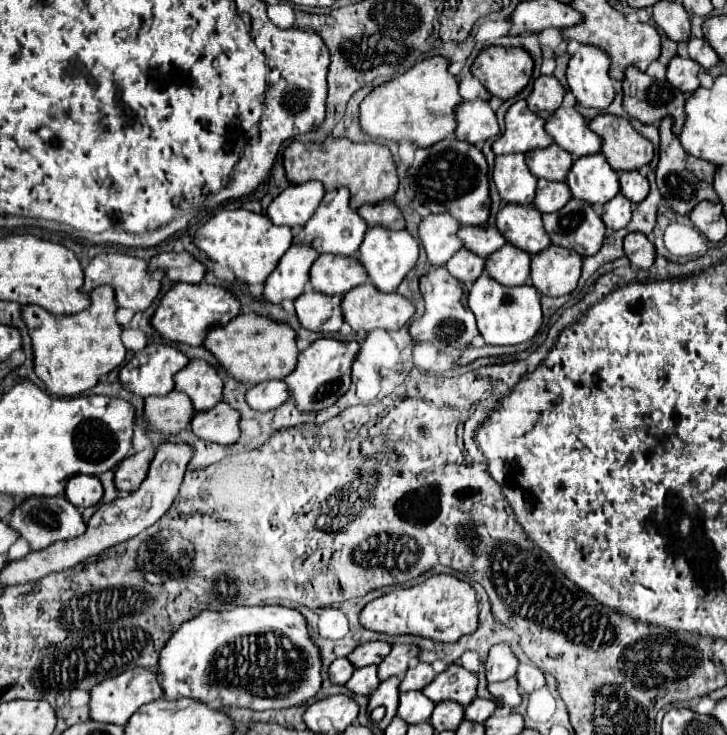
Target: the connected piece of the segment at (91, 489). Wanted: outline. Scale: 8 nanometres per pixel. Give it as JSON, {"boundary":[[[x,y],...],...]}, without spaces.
{"boundary":[[[73,475],[73,479],[67,483],[65,495],[75,507],[91,507],[101,501],[103,487],[93,475]]]}

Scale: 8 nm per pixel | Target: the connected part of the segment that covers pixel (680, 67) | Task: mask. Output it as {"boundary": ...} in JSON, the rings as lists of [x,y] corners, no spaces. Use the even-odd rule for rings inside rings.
{"boundary":[[[677,55],[667,65],[667,81],[683,93],[693,93],[699,87],[697,73],[699,73],[699,65],[689,57]]]}

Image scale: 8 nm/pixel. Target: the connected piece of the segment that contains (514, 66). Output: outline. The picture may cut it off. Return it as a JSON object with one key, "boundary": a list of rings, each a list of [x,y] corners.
{"boundary":[[[487,47],[473,61],[471,73],[493,97],[507,101],[527,87],[533,73],[533,59],[519,47]]]}

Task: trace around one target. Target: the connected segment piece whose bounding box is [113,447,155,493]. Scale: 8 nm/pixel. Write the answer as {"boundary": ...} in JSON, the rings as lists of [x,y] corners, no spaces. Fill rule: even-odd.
{"boundary":[[[147,447],[139,453],[133,453],[129,455],[127,459],[123,459],[119,463],[119,467],[115,469],[115,487],[121,491],[121,493],[131,493],[135,491],[141,481],[145,479],[147,475],[147,469],[149,469],[149,463],[153,461],[153,447]]]}

